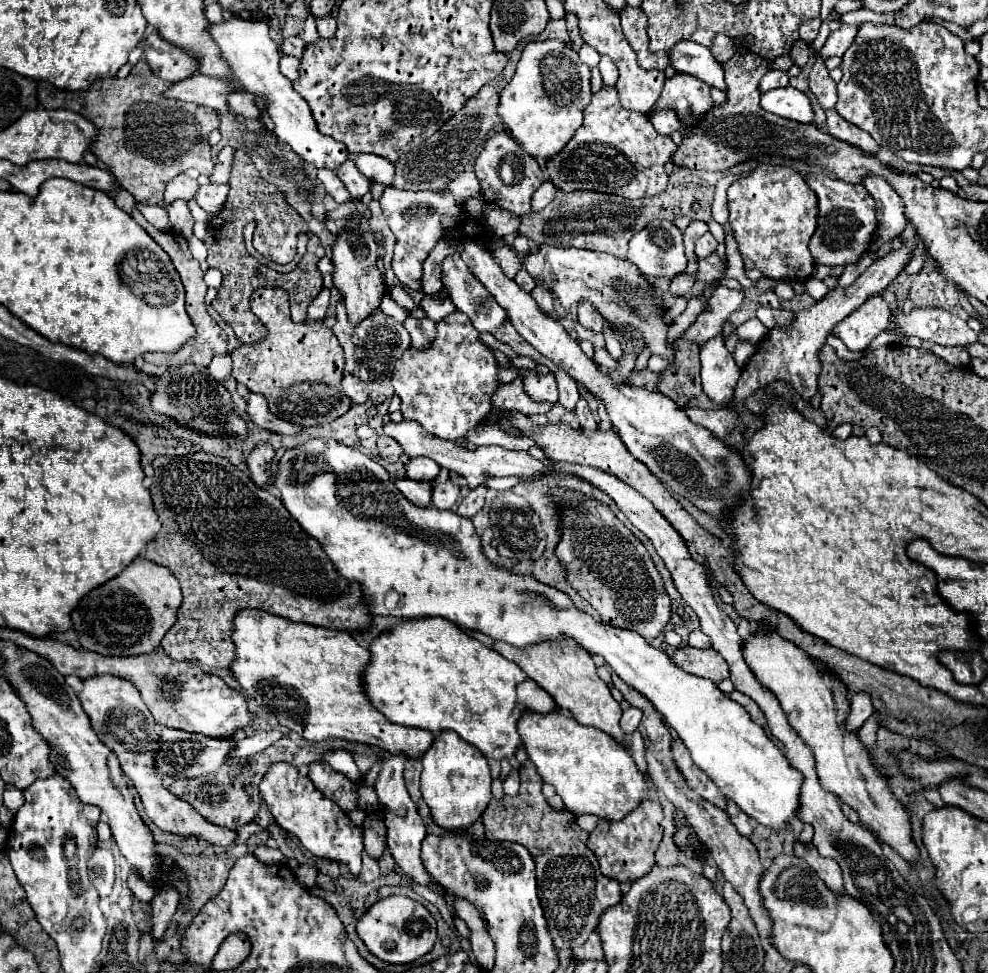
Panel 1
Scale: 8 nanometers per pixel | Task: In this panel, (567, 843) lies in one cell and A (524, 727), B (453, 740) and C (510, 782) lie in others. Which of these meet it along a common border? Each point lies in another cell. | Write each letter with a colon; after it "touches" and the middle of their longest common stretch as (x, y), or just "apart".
A: touches (537, 770)
B: touches (485, 807)
C: touches (518, 786)

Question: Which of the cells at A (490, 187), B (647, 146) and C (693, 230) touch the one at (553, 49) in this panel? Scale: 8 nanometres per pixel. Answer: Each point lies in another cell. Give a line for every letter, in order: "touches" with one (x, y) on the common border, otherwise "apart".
A: touches (521, 146)
B: touches (575, 131)
C: apart

